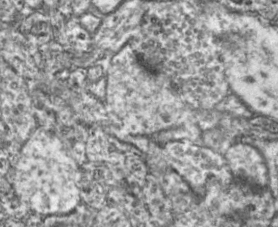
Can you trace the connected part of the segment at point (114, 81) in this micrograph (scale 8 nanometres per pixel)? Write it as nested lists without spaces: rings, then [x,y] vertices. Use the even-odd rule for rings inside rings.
[[[130,43],[112,57],[104,77],[107,81],[104,104],[110,123],[132,135],[153,136],[184,123],[197,123],[202,131],[215,128],[209,126],[209,111],[197,111],[188,106],[176,92],[171,80],[145,66]]]

